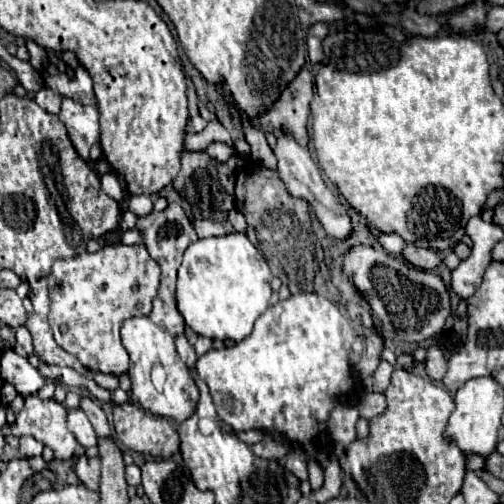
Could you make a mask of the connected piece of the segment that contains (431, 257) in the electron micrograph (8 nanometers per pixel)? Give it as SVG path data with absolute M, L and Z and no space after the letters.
M405 246L403 250L405 260L409 260L419 270L433 270L441 264L441 258L431 248L417 248L417 246Z

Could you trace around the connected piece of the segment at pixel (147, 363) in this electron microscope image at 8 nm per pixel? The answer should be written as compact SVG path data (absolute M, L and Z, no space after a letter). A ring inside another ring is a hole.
M139 316L125 320L125 324L121 326L121 340L131 358L131 366L127 372L131 378L131 396L137 398L139 404L155 416L175 418L177 422L187 420L195 412L199 390L191 378L189 368L183 364L175 350L173 336L169 332L163 332L163 328L159 328L157 324L153 324L149 316ZM159 364L165 368L165 374L159 368Z

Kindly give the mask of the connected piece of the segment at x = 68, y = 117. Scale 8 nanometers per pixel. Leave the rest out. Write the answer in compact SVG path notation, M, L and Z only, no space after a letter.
M63 98L59 120L67 126L69 138L83 160L89 160L90 148L99 142L99 112L95 106L83 106Z

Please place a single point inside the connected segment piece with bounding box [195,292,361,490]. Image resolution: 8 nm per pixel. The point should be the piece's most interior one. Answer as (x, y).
(286, 377)

